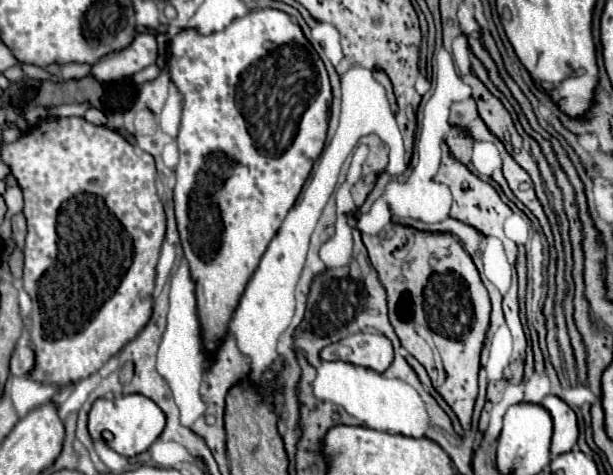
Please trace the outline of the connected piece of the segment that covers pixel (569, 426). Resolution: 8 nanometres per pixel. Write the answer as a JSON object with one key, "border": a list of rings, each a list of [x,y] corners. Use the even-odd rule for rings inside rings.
{"border":[[[547,395],[541,405],[549,411],[551,419],[553,419],[553,439],[551,439],[551,455],[563,455],[567,451],[573,449],[573,445],[577,443],[579,437],[579,429],[577,429],[577,417],[573,413],[573,409],[561,401],[555,395]]]}

